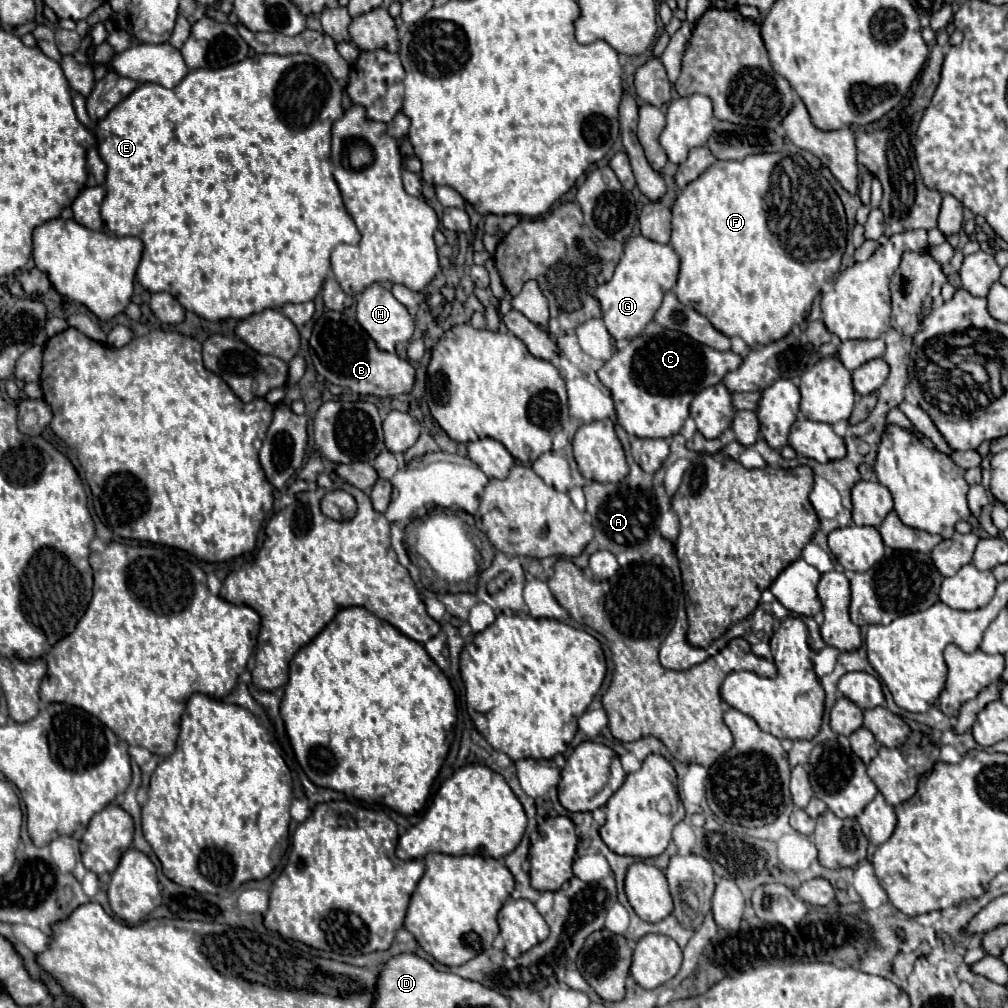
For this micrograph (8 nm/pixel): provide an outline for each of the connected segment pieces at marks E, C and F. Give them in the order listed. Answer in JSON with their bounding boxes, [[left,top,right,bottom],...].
[[96,54,360,320],[598,324,742,438],[672,152,846,346]]

